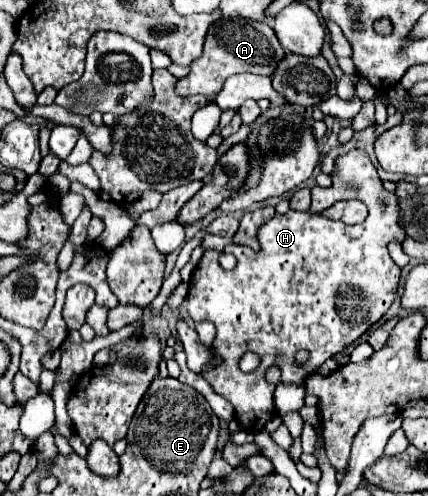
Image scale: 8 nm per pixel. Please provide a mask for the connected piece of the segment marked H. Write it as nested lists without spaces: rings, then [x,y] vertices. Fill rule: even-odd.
[[[352,150],[336,160],[336,172],[332,174],[330,188],[312,188],[312,206],[308,212],[288,210],[286,214],[276,214],[270,222],[260,228],[258,240],[260,250],[254,252],[248,246],[228,244],[224,252],[232,252],[238,264],[232,270],[224,270],[218,264],[218,250],[206,250],[202,260],[190,278],[190,290],[186,296],[188,314],[194,322],[210,320],[216,326],[214,348],[216,354],[224,360],[220,368],[212,368],[212,372],[204,372],[204,378],[210,382],[214,392],[224,396],[232,406],[238,424],[246,432],[258,432],[266,426],[266,422],[274,416],[274,384],[266,380],[266,370],[270,366],[280,368],[280,380],[288,382],[304,382],[308,374],[318,368],[324,360],[340,354],[346,346],[358,340],[374,322],[382,318],[382,314],[390,308],[396,298],[396,286],[400,280],[400,268],[392,262],[388,254],[390,240],[404,240],[406,228],[400,224],[398,200],[394,191],[387,191],[382,180],[376,174],[370,158],[362,150]],[[340,200],[360,200],[368,206],[368,218],[362,224],[348,226],[344,222],[334,222],[322,212]],[[246,350],[258,352],[260,368],[254,374],[244,374],[238,368],[238,362]],[[308,350],[310,356],[302,366],[296,366],[296,352]]]

